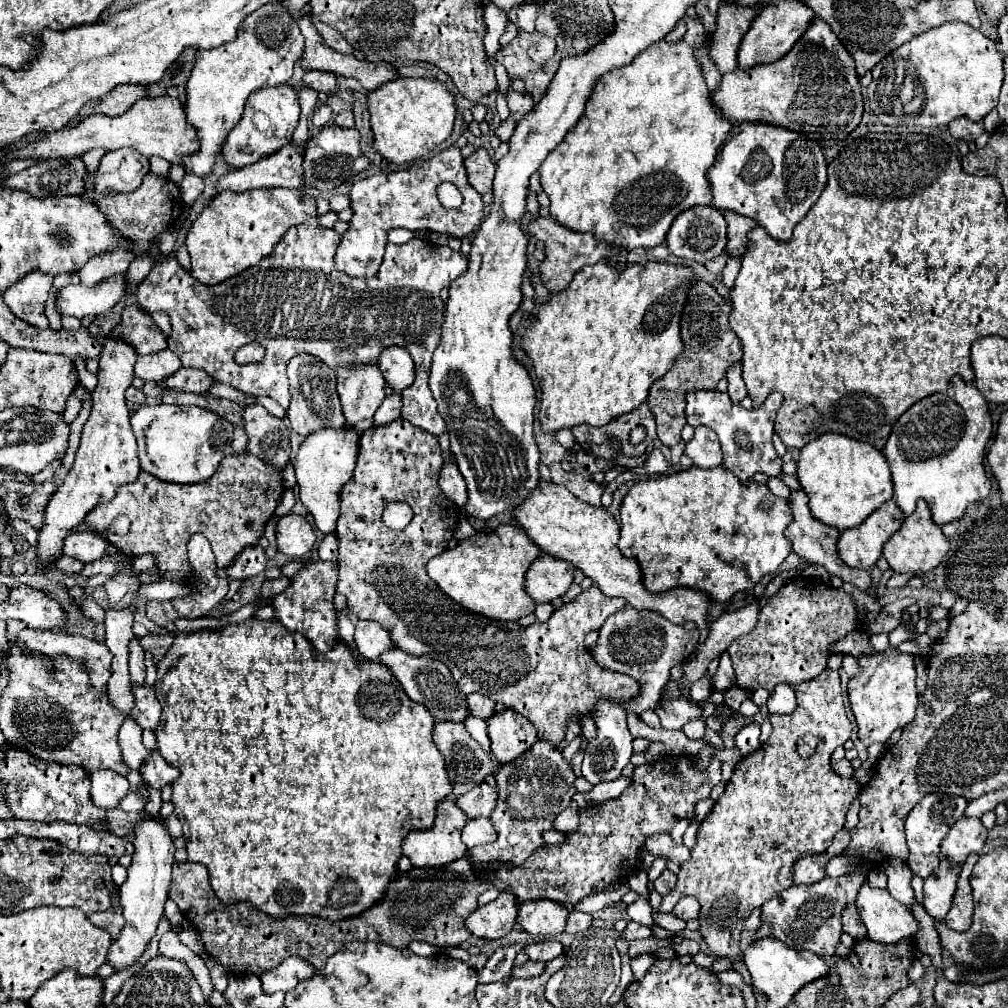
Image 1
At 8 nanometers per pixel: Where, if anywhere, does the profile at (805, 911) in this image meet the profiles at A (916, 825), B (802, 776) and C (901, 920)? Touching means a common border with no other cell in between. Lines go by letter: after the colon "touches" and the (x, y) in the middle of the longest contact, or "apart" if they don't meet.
A: apart
B: touches (775, 895)
C: touches (859, 888)

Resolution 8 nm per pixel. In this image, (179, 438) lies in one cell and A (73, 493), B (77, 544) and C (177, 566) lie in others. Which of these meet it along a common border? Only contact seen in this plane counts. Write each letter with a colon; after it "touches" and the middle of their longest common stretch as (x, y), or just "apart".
A: touches (135, 440)
B: apart
C: touches (186, 483)

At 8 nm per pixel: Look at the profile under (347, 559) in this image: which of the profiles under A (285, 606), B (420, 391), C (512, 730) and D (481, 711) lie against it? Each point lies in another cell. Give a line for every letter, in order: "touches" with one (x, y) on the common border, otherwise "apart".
A: touches (337, 576)
B: touches (420, 428)
C: touches (526, 718)
D: touches (484, 695)

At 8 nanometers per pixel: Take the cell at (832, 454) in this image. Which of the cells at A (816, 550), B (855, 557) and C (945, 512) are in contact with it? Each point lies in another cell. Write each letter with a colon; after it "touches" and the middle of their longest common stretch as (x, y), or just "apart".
A: touches (815, 516)
B: touches (867, 517)
C: touches (890, 472)

